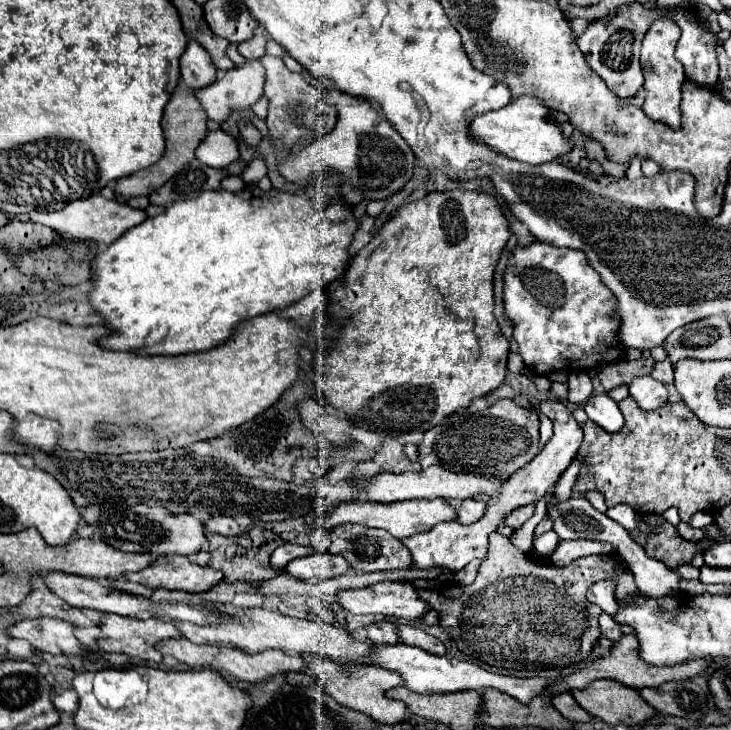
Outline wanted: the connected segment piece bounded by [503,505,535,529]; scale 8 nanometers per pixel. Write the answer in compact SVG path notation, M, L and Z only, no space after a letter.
M535 505L517 507L517 509L513 509L513 511L503 519L503 523L509 525L509 527L513 527L513 529L519 529L519 527L533 515L533 511L535 511Z

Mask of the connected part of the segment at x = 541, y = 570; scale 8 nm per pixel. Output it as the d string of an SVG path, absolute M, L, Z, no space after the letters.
M493 531L489 535L489 553L479 567L477 579L473 585L461 587L457 583L447 583L445 589L419 589L419 595L429 601L429 605L439 611L441 627L453 633L453 639L467 657L471 657L477 665L501 673L501 675L515 675L515 677L533 677L541 675L551 679L551 671L559 671L567 665L579 665L583 659L589 659L597 641L599 641L599 613L601 607L591 603L585 595L589 587L597 581L613 579L617 581L615 597L619 601L627 599L629 595L639 595L633 575L629 571L617 573L617 559L609 555L589 555L575 559L567 567L557 567L553 563L539 563L537 559L529 559L523 551L519 551L509 539L501 537L501 533Z

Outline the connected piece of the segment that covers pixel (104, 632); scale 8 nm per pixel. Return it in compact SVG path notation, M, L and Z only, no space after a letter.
M105 615L101 627L101 635L97 639L97 645L101 651L109 653L125 653L135 659L143 659L149 663L161 663L163 655L155 649L155 645L163 639L179 639L183 637L177 627L169 621L163 619L131 619L131 617L121 617L121 615Z

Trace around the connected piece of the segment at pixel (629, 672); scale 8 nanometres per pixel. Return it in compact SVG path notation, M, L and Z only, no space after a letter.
M623 635L619 641L615 641L613 649L611 649L611 655L601 657L601 659L593 661L591 665L587 665L585 669L577 671L577 673L573 673L573 675L567 675L567 677L563 677L563 679L559 679L557 683L553 683L553 691L563 693L563 691L573 691L573 689L587 689L589 683L593 683L593 681L597 681L597 679L615 679L615 681L619 681L619 683L623 683L623 685L627 685L627 687L633 687L633 689L659 687L661 683L697 677L697 675L701 675L703 671L707 671L707 669L711 669L711 667L713 667L713 661L707 661L707 659L695 659L695 661L689 661L689 663L669 665L669 667L649 665L649 663L645 663L645 661L639 657L637 637L635 637L635 635Z

